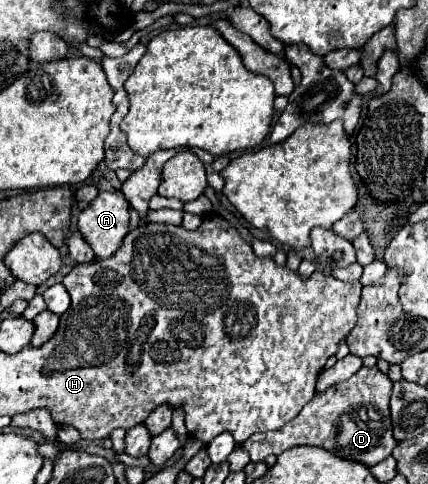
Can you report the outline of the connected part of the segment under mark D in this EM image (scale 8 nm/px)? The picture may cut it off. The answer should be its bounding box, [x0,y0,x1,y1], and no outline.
[242,368,398,468]

